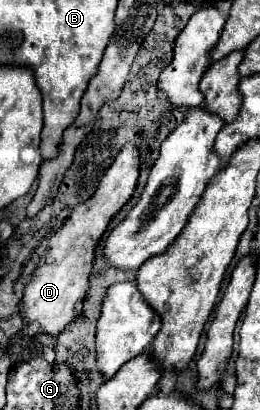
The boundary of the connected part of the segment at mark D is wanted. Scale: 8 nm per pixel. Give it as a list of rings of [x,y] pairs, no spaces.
[[[135,143],[123,145],[113,165],[105,171],[93,197],[79,203],[67,223],[51,237],[45,259],[37,265],[33,279],[23,289],[23,299],[19,303],[19,315],[23,325],[39,323],[43,331],[51,337],[63,333],[65,325],[75,319],[83,309],[83,297],[89,287],[89,273],[93,265],[93,251],[99,237],[107,229],[111,217],[129,201],[139,179],[139,157]]]

